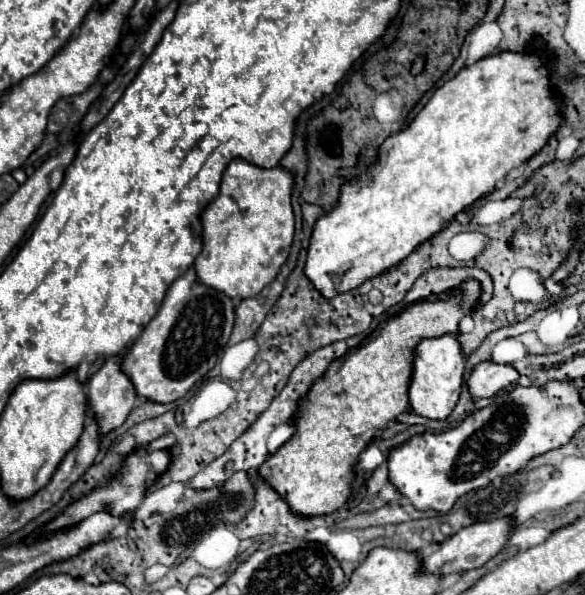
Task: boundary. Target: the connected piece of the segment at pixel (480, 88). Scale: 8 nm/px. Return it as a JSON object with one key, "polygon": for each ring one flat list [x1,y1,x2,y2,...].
{"polygon":[[536,41,534,45,536,45,536,53,496,53,492,57,480,59,474,65,462,69,454,79,446,81,440,89,434,91,432,99,422,107,422,111,414,117,414,121,406,129,390,135,380,145,376,167,368,167,362,175,358,175,356,179,350,179,348,183,344,183,340,187,338,203,332,207,332,211,328,211,324,217,320,217,314,223,310,245,308,245,308,259,306,259,306,265,304,265,304,275,310,279,310,283,316,287,316,291,320,295,324,295,326,299,332,299,332,297,344,293,344,291,350,291,350,289,362,285,364,281,368,281,368,279,372,279,376,275,382,275,392,265,404,261,418,245,422,245,424,241,432,239,442,229,444,221,454,219,454,215,460,213,464,207,470,207,474,201,480,201,484,197,484,193,494,189,496,181,502,181,510,173,510,169,520,167,522,163,526,163,532,155,536,155,544,147,548,137,560,127,562,115,558,113,558,109,560,109,558,101,556,101,554,93,550,91,550,85,548,85,548,69,544,67,542,41]]}

